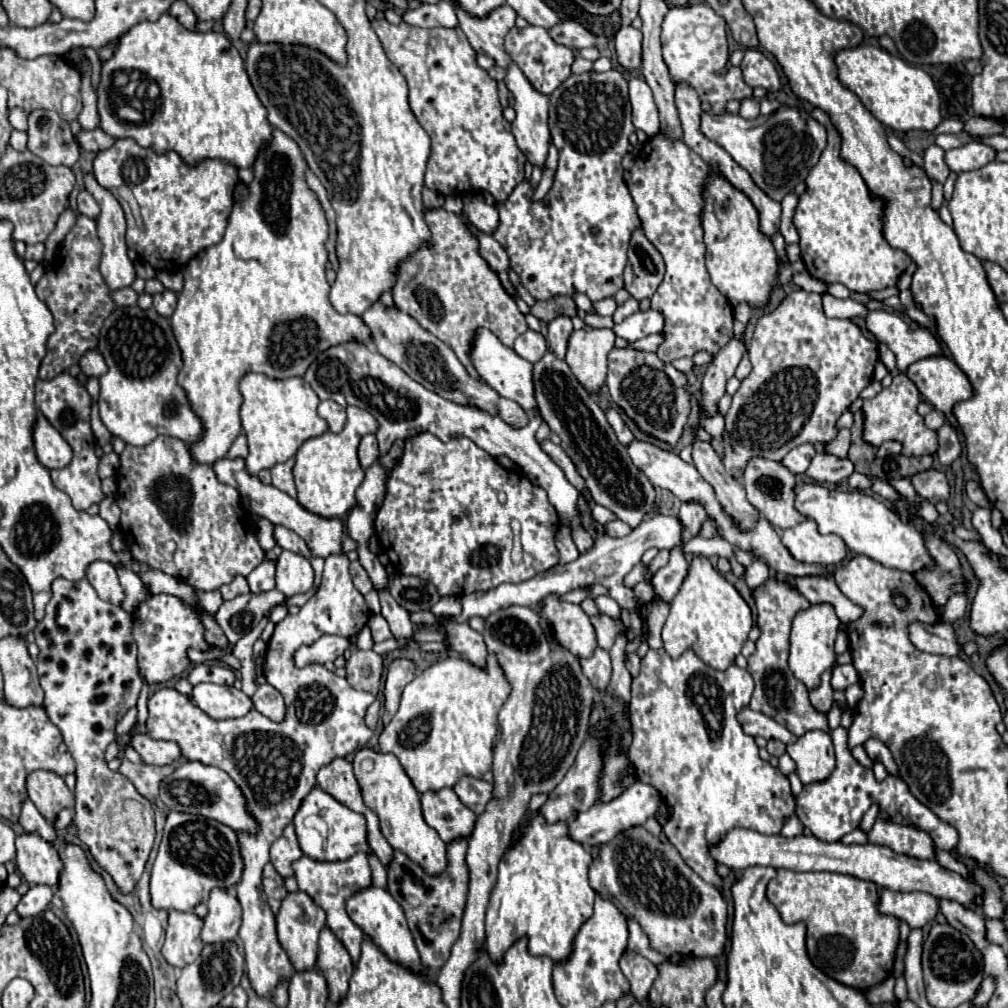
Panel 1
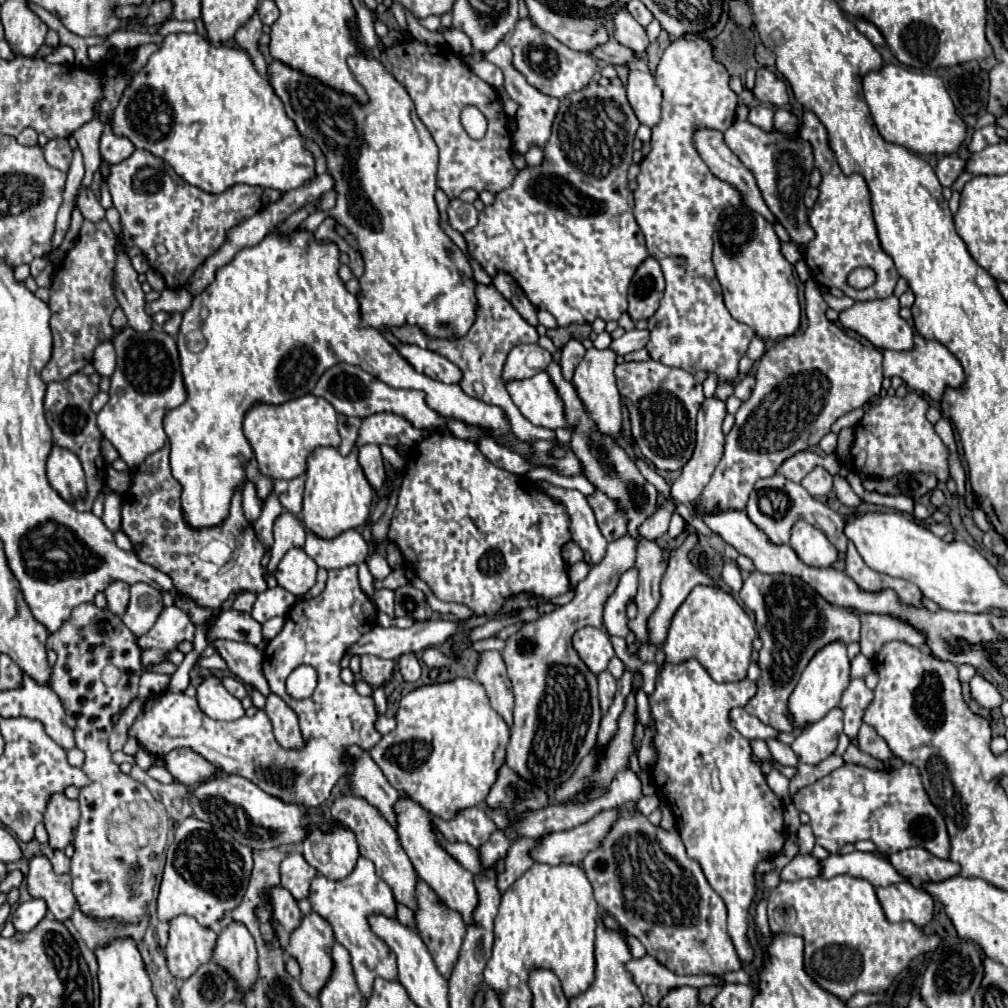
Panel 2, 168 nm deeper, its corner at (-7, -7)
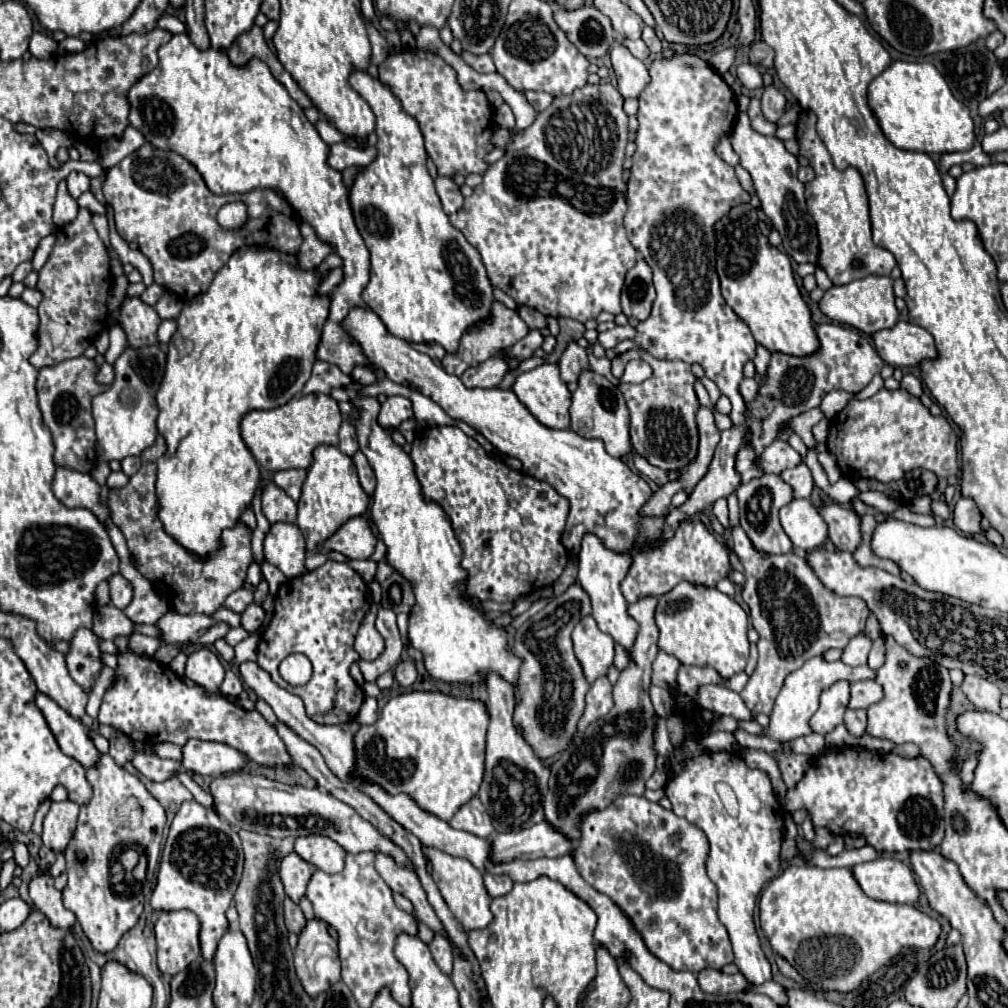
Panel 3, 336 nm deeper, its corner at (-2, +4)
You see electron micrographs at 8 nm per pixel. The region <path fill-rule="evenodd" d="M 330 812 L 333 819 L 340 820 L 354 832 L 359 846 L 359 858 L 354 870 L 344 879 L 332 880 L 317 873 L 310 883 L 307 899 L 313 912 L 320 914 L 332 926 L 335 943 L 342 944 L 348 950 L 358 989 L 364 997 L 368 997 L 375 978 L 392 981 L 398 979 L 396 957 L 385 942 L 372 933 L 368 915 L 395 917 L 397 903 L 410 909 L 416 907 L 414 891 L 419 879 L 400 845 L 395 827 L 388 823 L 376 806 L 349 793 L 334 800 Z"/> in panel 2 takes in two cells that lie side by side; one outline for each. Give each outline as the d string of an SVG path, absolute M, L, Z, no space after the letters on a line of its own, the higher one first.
M349 793L334 800L330 812L333 819L340 820L354 832L358 841L359 855L373 862L376 874L388 884L396 902L404 904L410 909L416 907L414 891L419 880L418 875L400 845L395 827L388 823L388 820L376 809L376 806L372 806L364 798Z
M359 855L357 864L346 878L332 880L317 873L310 883L307 896L313 912L320 914L333 928L335 943L342 944L351 956L354 977L358 989L364 997L368 997L373 988L375 978L397 980L397 960L390 948L377 938L368 924L369 914L396 916L396 900L388 884L378 877L373 862Z

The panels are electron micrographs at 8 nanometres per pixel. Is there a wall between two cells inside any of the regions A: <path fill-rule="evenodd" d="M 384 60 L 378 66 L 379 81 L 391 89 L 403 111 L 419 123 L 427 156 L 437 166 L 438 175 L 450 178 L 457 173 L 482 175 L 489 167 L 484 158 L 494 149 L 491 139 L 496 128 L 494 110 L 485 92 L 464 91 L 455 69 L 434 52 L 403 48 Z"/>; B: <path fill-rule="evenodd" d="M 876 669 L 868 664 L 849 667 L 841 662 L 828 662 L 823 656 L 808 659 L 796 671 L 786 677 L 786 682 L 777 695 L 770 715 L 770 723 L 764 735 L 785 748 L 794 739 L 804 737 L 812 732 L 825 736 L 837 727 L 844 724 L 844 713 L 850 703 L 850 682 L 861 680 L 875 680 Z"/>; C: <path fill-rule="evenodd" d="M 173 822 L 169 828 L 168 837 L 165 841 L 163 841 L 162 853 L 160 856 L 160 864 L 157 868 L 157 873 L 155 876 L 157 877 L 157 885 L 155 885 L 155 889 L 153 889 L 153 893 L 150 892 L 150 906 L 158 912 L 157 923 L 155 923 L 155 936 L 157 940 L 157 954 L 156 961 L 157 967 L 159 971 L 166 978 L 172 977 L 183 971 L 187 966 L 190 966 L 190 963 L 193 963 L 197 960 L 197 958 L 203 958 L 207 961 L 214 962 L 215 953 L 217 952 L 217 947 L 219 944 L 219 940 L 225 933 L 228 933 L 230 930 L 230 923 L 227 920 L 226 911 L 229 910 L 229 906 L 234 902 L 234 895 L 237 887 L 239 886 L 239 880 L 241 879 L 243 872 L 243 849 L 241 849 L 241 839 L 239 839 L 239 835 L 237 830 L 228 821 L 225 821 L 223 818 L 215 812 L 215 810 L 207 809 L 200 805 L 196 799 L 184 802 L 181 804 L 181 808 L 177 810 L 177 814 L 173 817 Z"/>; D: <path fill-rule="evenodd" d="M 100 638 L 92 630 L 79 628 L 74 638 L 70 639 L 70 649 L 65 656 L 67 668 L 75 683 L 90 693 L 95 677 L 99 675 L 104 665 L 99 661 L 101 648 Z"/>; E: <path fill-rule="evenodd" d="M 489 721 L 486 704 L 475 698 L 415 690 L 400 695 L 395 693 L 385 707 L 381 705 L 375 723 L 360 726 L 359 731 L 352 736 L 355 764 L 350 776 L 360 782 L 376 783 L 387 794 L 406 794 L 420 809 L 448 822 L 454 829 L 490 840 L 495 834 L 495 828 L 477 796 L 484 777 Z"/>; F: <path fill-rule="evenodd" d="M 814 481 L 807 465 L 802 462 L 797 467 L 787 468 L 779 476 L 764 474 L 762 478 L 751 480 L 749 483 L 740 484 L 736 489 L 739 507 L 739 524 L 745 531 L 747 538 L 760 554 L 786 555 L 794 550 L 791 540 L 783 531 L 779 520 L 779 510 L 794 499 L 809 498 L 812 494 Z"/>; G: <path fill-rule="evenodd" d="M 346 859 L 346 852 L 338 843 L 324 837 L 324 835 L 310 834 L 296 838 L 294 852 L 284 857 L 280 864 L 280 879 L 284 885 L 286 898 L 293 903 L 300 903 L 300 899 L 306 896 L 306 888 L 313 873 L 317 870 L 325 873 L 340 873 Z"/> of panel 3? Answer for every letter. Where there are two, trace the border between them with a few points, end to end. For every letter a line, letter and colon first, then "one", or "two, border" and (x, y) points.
A: one
B: two, border (849, 682), (845, 679), (836, 680), (820, 693), (818, 706), (809, 719), (812, 731)
C: two, border (158, 912), (161, 910), (187, 909), (198, 918), (200, 957)
D: one
E: two, border (476, 796), (465, 802), (452, 815), (449, 821)
F: two, border (778, 477), (790, 487), (793, 497)
G: two, border (293, 852), (296, 852), (318, 869)

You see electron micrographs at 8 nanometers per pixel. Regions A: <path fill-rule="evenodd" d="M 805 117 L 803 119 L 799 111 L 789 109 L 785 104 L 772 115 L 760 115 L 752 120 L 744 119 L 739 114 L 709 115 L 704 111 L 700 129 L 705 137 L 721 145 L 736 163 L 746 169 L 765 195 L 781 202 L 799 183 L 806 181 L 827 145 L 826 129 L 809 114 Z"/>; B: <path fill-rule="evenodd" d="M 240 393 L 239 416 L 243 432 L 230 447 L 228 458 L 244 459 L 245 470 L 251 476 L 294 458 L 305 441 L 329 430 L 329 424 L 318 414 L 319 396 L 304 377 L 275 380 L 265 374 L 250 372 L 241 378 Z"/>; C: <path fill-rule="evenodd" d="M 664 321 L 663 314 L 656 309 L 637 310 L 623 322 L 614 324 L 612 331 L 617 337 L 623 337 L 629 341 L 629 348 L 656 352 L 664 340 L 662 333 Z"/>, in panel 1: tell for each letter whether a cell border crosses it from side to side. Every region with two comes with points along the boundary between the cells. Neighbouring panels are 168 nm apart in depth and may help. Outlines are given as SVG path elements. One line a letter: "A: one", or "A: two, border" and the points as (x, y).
A: one
B: two, border (243, 431), (247, 442), (247, 455), (245, 459)
C: two, border (661, 332), (651, 333), (630, 342)

